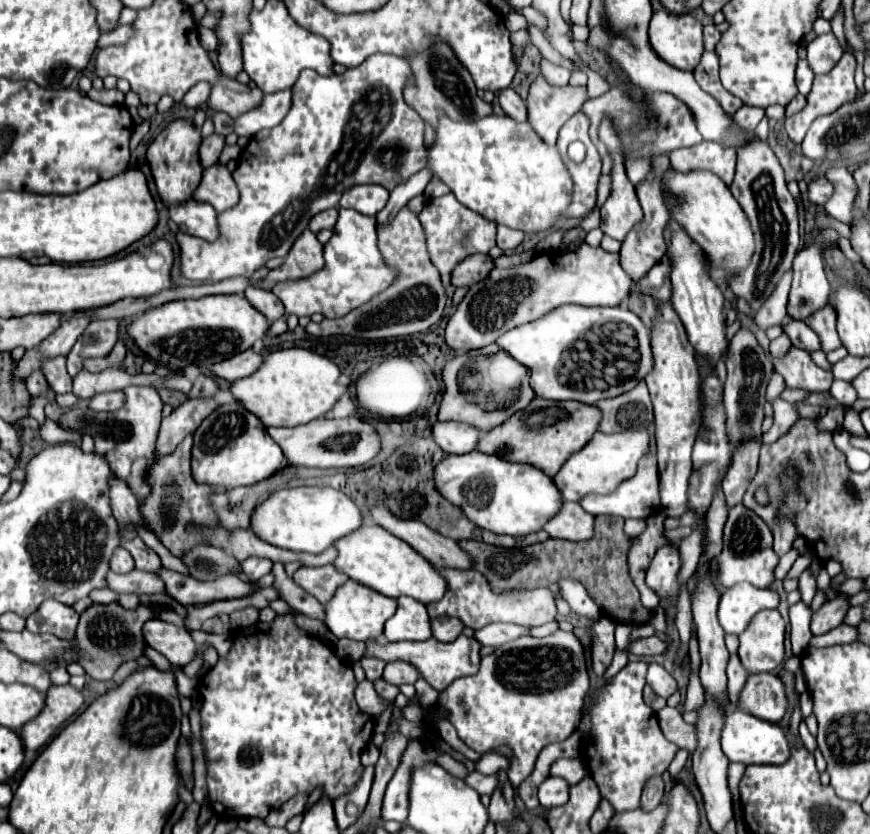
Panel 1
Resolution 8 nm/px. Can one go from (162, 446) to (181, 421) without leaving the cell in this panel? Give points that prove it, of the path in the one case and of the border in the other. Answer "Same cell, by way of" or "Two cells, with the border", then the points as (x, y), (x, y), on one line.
Same cell, by way of (167, 432)

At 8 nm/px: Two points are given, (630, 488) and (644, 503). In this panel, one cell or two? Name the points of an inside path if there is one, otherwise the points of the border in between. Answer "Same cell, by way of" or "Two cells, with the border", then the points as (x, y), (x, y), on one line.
Same cell, by way of (642, 491)

